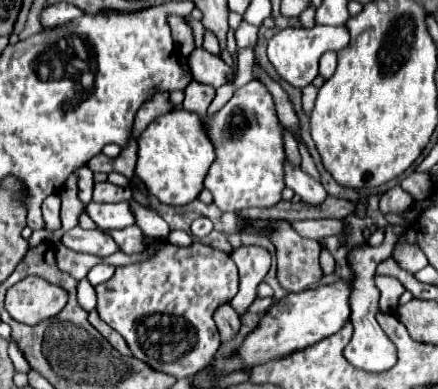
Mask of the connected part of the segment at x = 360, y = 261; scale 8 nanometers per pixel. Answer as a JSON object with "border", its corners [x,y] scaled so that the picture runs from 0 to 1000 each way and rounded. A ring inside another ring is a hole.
{"border":[[[884,578],[879,584],[879,620],[865,630],[865,635],[842,635],[842,630],[829,630],[820,640],[811,640],[797,661],[801,671],[801,686],[811,697],[811,717],[806,717],[806,866],[797,877],[797,887],[788,892],[788,923],[815,943],[815,949],[829,949],[829,954],[842,954],[842,959],[874,959],[874,954],[888,954],[902,933],[906,933],[906,897],[902,887],[888,877],[888,866],[874,856],[874,846],[865,841],[856,810],[865,805],[865,743],[856,738],[856,686],[865,671],[879,671],[893,661],[893,645],[897,645],[897,630],[911,620],[911,604],[925,599],[929,584],[916,584],[916,578]]]}

